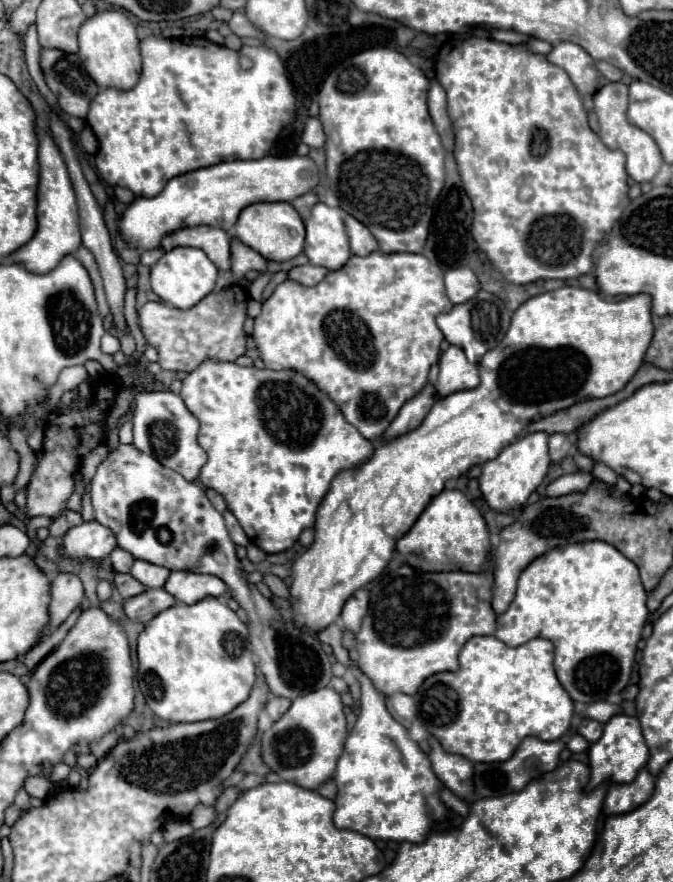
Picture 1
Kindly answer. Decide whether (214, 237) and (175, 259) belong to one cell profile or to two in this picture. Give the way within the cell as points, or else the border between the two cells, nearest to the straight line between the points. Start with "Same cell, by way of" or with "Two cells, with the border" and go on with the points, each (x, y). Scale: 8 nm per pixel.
Two cells, with the border (163, 252), (177, 247), (199, 248), (206, 253), (206, 256), (208, 256), (219, 271)

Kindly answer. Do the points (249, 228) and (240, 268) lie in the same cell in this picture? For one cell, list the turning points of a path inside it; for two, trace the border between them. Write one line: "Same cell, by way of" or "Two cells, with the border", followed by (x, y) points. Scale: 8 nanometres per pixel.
Two cells, with the border (235, 237), (238, 237), (240, 242), (250, 246), (252, 250), (256, 250), (258, 254), (261, 254), (269, 261)

